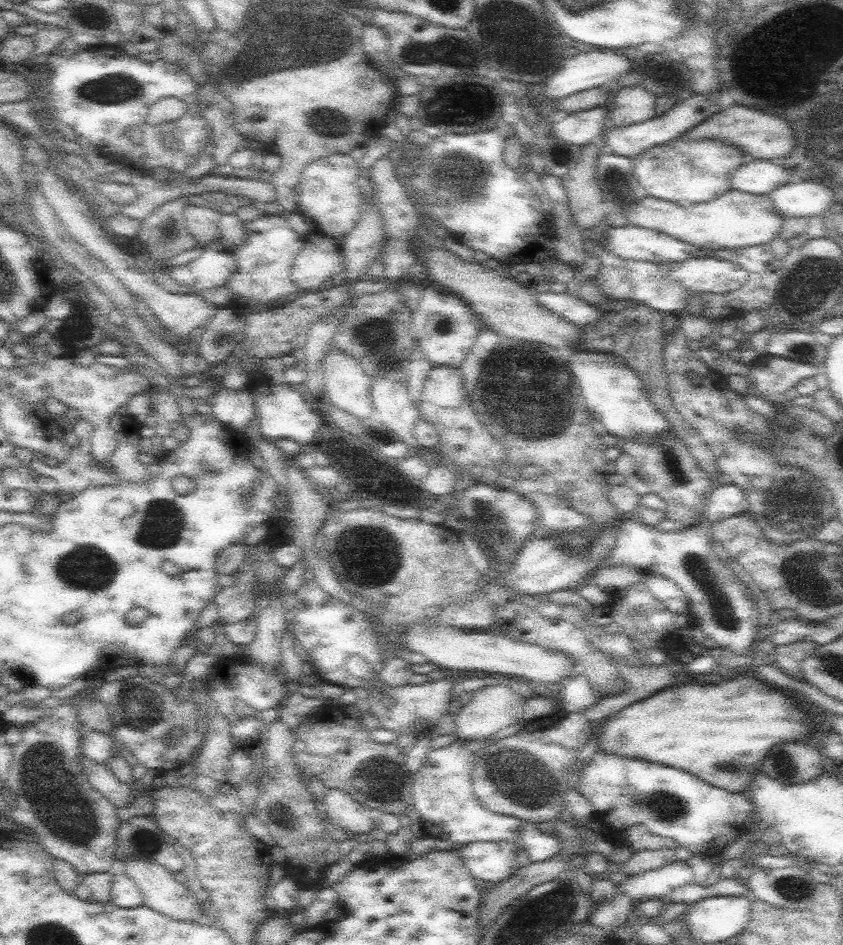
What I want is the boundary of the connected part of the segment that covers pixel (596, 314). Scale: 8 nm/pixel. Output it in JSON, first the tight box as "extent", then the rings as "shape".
{"extent":[536,291,602,328],"shape":[[[551,291],[537,292],[536,297],[542,306],[582,328],[590,328],[594,322],[602,320],[602,314],[596,306],[592,306],[586,300],[572,296],[568,292],[564,292],[564,294],[554,294]]]}

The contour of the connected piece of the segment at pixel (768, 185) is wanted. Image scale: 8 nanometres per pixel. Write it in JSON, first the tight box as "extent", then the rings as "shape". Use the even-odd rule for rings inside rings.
{"extent":[730,160,788,195],"shape":[[[751,160],[745,162],[740,169],[730,173],[732,188],[742,192],[766,195],[778,186],[786,185],[788,170],[772,164],[770,160]]]}

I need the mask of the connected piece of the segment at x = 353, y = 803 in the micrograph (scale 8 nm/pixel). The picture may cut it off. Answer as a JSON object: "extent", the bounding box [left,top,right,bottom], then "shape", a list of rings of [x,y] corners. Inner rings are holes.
{"extent":[323,789,377,836],"shape":[[[328,789],[323,803],[336,829],[359,836],[377,825],[377,813],[342,789]]]}

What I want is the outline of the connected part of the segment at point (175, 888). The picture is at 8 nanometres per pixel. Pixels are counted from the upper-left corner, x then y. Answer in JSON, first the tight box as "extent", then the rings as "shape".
{"extent":[126,856,205,923],"shape":[[[130,856],[126,858],[127,876],[138,886],[143,897],[143,905],[159,914],[164,914],[179,922],[199,923],[199,919],[205,914],[205,906],[188,888],[186,884],[180,884],[175,880],[175,874],[169,868],[149,859]]]}

